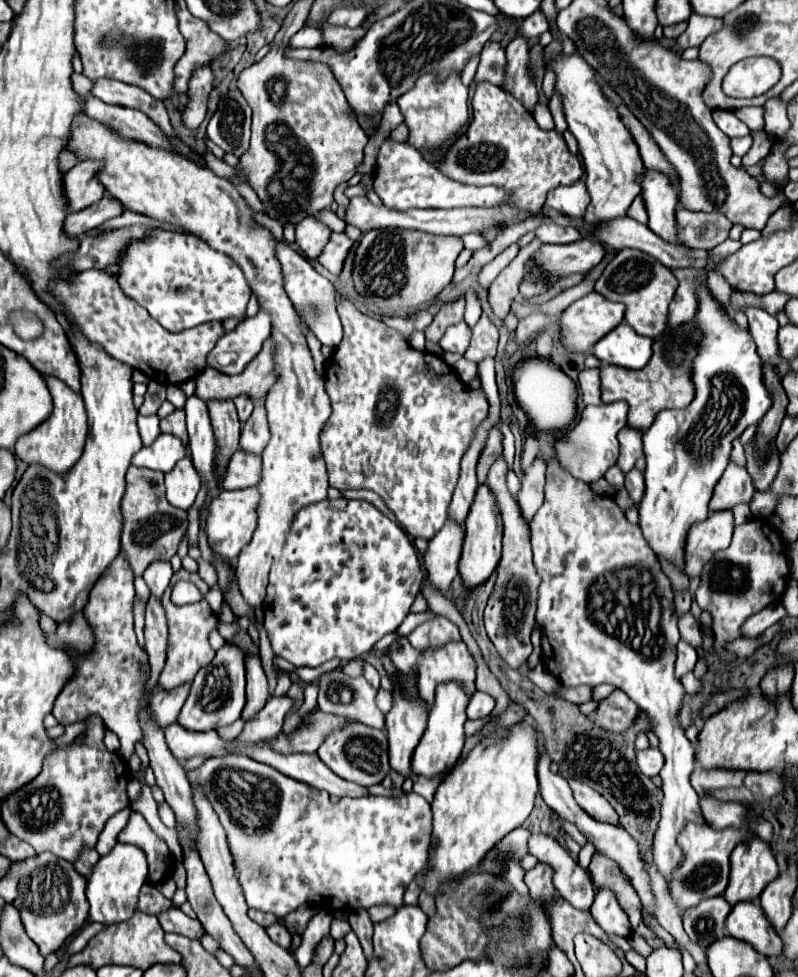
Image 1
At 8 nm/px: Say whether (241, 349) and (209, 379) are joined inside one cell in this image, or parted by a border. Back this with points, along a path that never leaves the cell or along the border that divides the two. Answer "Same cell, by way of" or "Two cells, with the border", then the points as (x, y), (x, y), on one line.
Two cells, with the border (207, 367), (216, 369), (225, 375), (240, 375), (245, 370), (245, 367), (259, 354), (264, 342), (270, 338)

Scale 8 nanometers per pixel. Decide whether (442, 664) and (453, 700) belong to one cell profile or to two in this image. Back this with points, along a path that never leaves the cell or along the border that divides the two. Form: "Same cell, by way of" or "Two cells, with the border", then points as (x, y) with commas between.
Two cells, with the border (429, 709), (432, 707), (432, 704), (434, 703), (436, 688), (443, 683), (457, 682), (462, 687), (462, 692), (465, 692), (466, 696), (470, 696)

